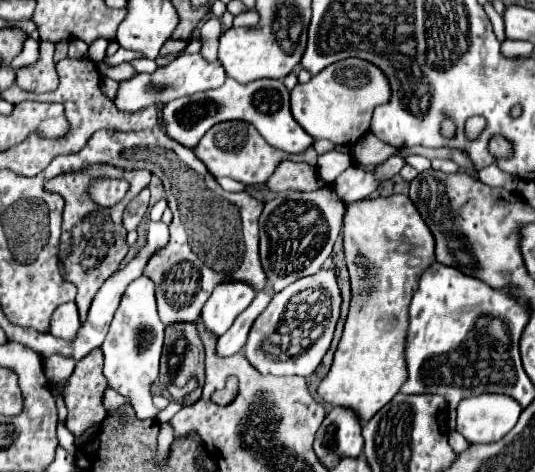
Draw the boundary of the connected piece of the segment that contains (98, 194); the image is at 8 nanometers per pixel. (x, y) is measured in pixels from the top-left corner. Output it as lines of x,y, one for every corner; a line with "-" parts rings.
96,178
92,184
88,184
88,194
92,202
96,202
100,208
108,208
118,204
124,198
129,183
118,178

